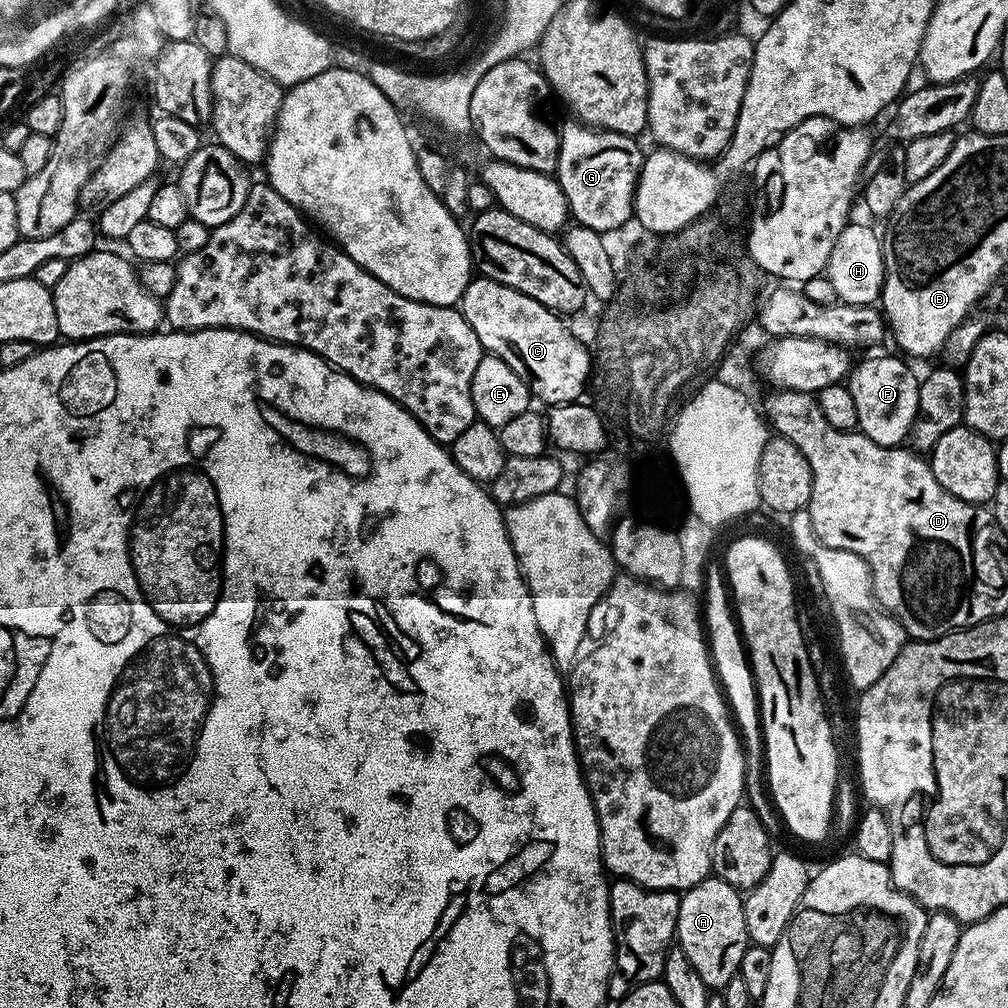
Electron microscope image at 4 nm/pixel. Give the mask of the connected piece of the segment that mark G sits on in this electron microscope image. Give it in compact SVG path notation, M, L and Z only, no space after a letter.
M571 122L559 129L560 153L556 159L554 178L562 186L562 194L566 194L568 211L577 225L589 227L601 234L621 228L634 216L636 202L636 183L642 178L645 153L640 152L637 141L620 132L593 130L589 125Z

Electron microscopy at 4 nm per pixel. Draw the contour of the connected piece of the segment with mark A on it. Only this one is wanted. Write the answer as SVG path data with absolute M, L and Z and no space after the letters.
M709 874L702 882L687 889L680 896L676 940L679 951L690 958L704 985L710 990L723 990L739 973L742 954L746 954L748 931L744 917L744 896L721 876Z

